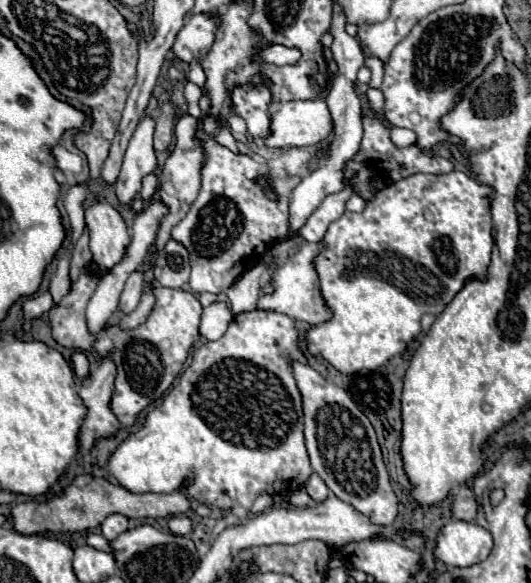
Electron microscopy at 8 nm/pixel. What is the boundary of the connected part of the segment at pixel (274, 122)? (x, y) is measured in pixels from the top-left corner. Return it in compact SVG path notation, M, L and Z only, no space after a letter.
M325 94L317 102L279 102L271 106L271 134L263 140L269 148L287 148L287 146L311 146L325 140L333 130L331 114L325 106Z

